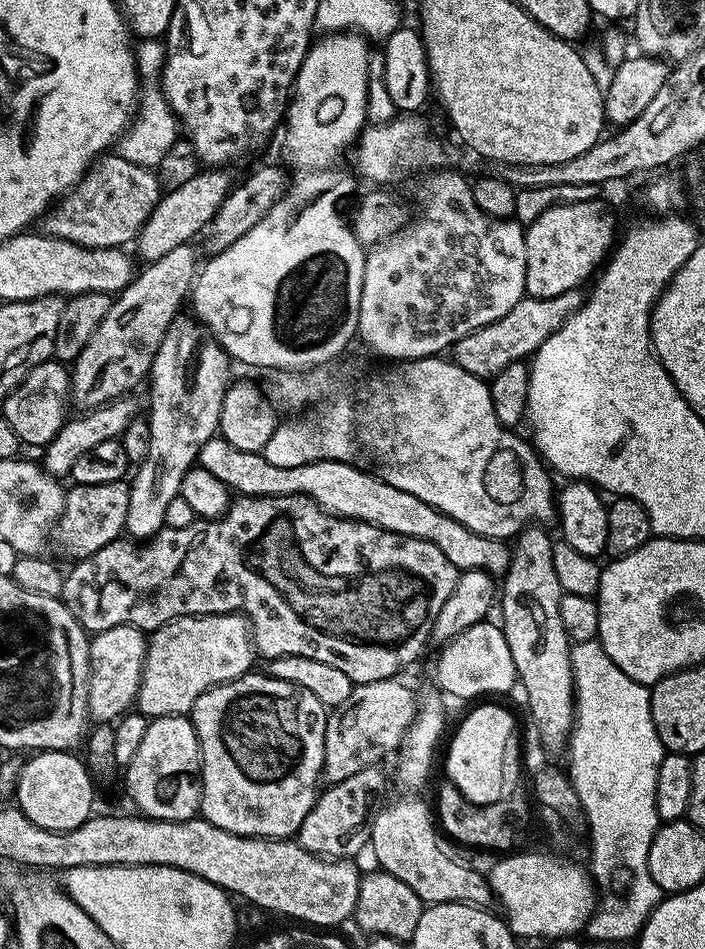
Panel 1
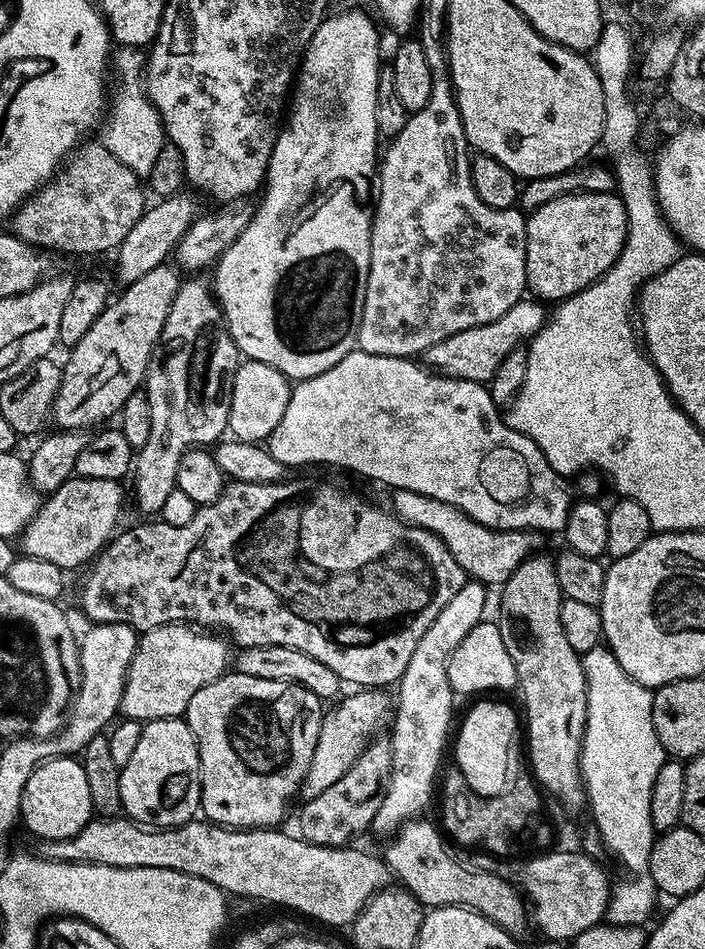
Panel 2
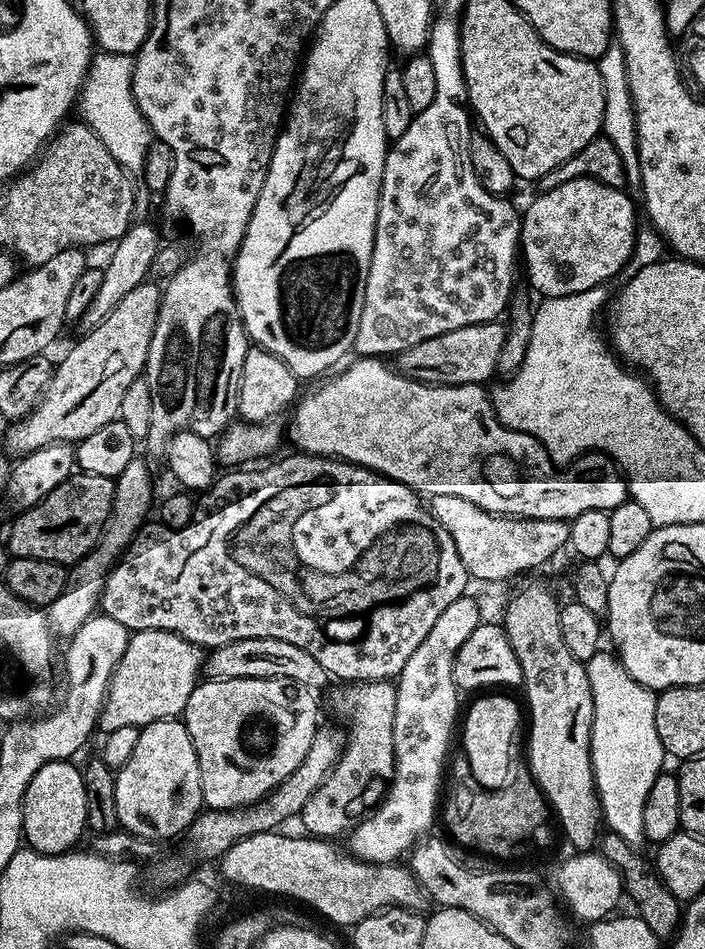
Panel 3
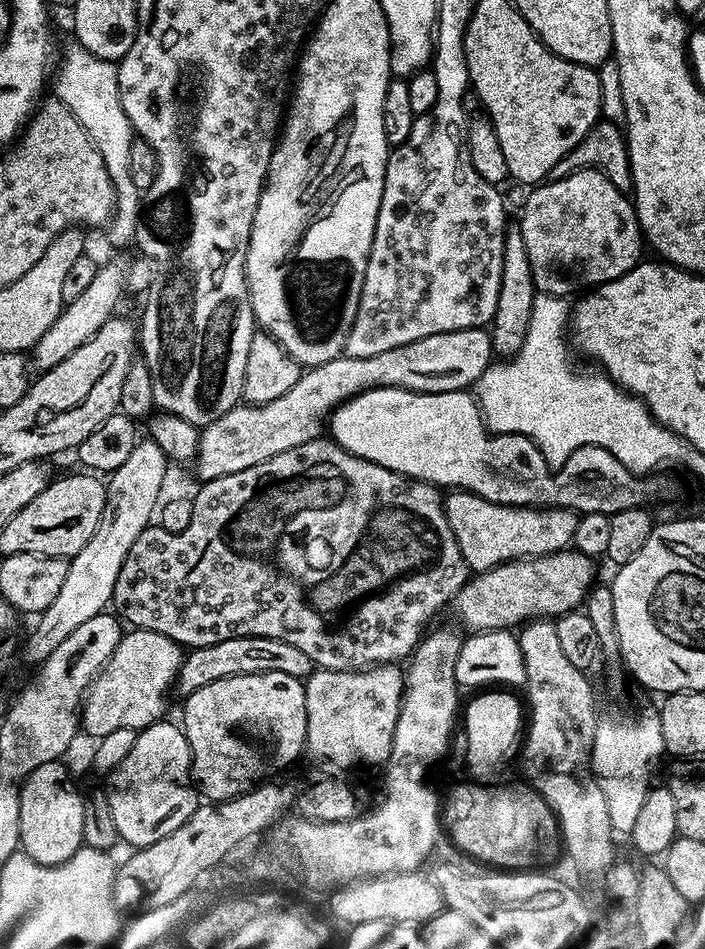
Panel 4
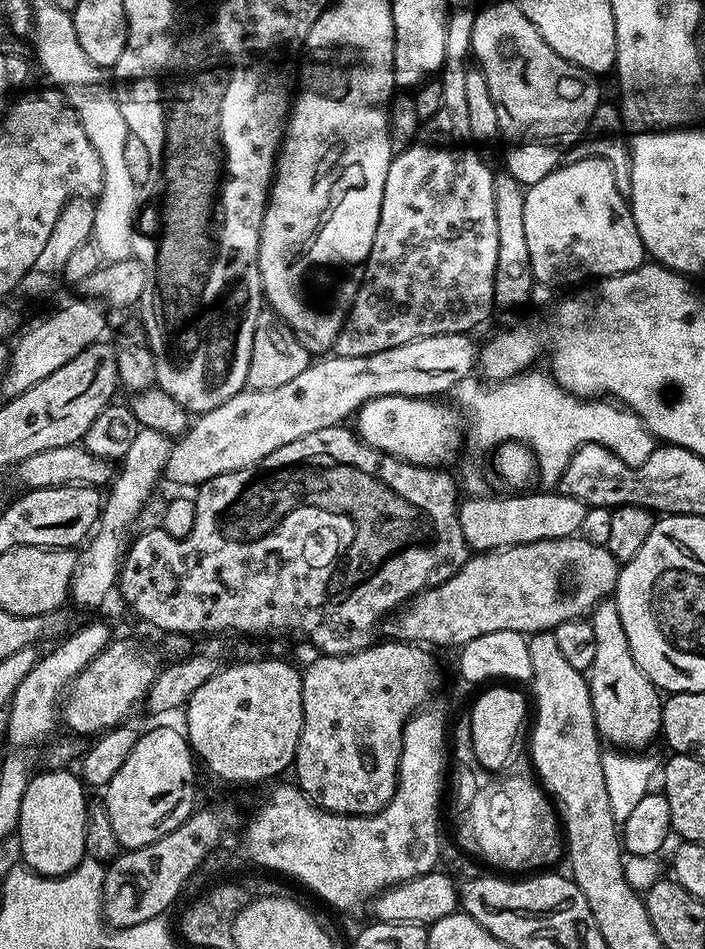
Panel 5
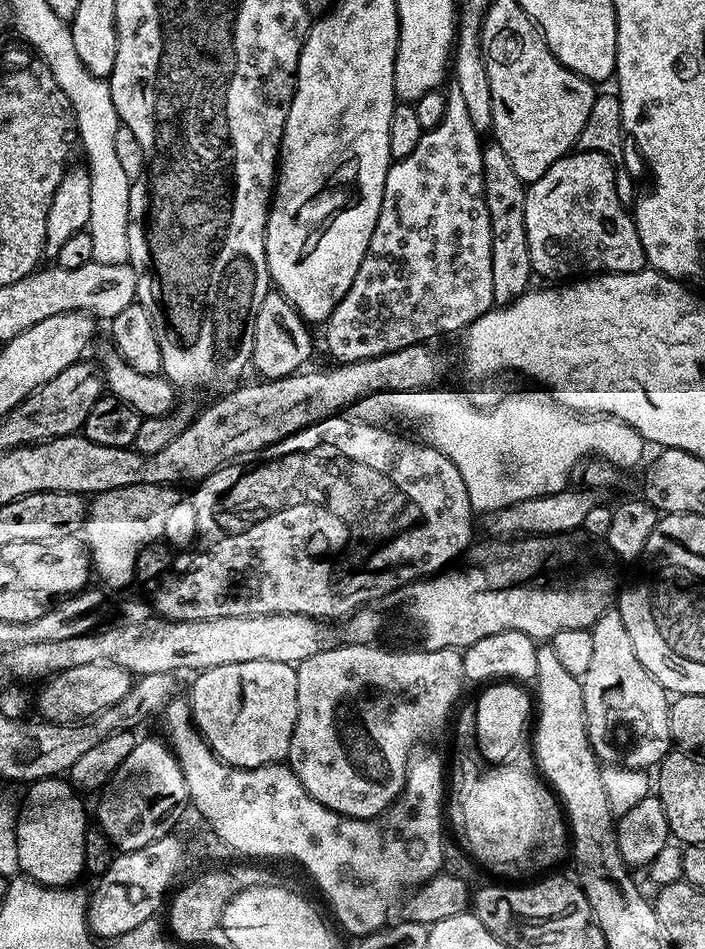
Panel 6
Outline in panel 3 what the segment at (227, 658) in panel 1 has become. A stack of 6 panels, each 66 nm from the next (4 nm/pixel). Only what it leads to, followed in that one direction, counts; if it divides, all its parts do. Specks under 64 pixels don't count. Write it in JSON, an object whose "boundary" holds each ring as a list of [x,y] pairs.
{"boundary":[[[142,630],[131,633],[126,654],[122,654],[108,685],[108,696],[100,711],[99,731],[107,734],[122,730],[122,726],[141,729],[145,724],[179,717],[201,679],[205,659],[199,644],[192,644],[173,632]]]}

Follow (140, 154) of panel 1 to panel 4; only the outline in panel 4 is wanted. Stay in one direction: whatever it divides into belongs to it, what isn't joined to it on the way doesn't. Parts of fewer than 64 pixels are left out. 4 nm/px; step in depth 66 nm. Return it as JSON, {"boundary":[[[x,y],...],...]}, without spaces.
{"boundary":[[[69,44],[64,52],[64,64],[56,76],[54,96],[75,114],[78,122],[82,122],[86,134],[90,134],[102,154],[102,160],[106,162],[106,168],[110,170],[110,178],[116,187],[116,210],[106,228],[109,242],[131,245],[138,229],[136,219],[142,216],[142,192],[134,186],[134,178],[130,178],[130,148],[134,133],[130,118],[126,118],[126,110],[122,106],[120,83],[116,77],[118,68],[113,61],[90,54],[81,44]]]}

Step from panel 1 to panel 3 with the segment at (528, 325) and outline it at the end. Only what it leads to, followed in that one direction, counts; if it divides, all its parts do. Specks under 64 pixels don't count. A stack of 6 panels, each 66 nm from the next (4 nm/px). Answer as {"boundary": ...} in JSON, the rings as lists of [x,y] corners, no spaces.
{"boundary":[[[500,322],[491,324],[475,324],[462,326],[462,330],[450,330],[446,334],[438,334],[438,338],[426,338],[426,342],[418,342],[395,357],[395,367],[412,380],[421,380],[424,384],[479,384],[497,375],[498,353],[502,350],[505,325]]]}

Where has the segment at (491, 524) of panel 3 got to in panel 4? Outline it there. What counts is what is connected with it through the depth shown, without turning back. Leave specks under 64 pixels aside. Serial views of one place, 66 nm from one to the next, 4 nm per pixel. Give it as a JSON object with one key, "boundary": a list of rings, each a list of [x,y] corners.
{"boundary":[[[463,490],[449,491],[443,502],[458,550],[473,573],[485,572],[511,560],[527,560],[530,556],[549,556],[565,551],[572,543],[574,526],[580,521],[580,516],[570,508],[506,506]]]}

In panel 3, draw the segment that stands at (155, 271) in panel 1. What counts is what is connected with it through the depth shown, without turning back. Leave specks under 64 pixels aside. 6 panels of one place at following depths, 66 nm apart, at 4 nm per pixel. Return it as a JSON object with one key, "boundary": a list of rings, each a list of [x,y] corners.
{"boundary":[[[145,282],[138,285],[110,310],[100,325],[80,336],[81,340],[61,358],[60,364],[58,360],[46,390],[36,403],[36,409],[28,416],[23,416],[21,420],[9,423],[7,432],[3,433],[2,440],[9,457],[19,458],[51,444],[75,445],[82,438],[86,438],[86,434],[94,434],[94,430],[106,426],[106,422],[119,417],[126,389],[130,386],[130,382],[141,379],[145,371],[147,351],[150,350],[154,334],[161,295],[162,288],[159,283]]]}

